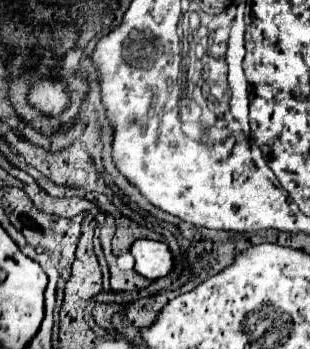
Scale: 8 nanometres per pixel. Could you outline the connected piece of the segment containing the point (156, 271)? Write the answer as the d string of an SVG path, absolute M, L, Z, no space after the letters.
M146 238L136 240L136 244L132 244L130 252L136 260L134 270L138 274L146 276L148 280L166 276L174 266L172 254L164 242L154 242L154 240L146 240Z

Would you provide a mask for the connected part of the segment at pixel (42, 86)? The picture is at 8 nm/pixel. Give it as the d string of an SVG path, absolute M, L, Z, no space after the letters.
M40 80L30 90L30 102L48 116L60 114L68 106L68 96L64 94L62 84Z

